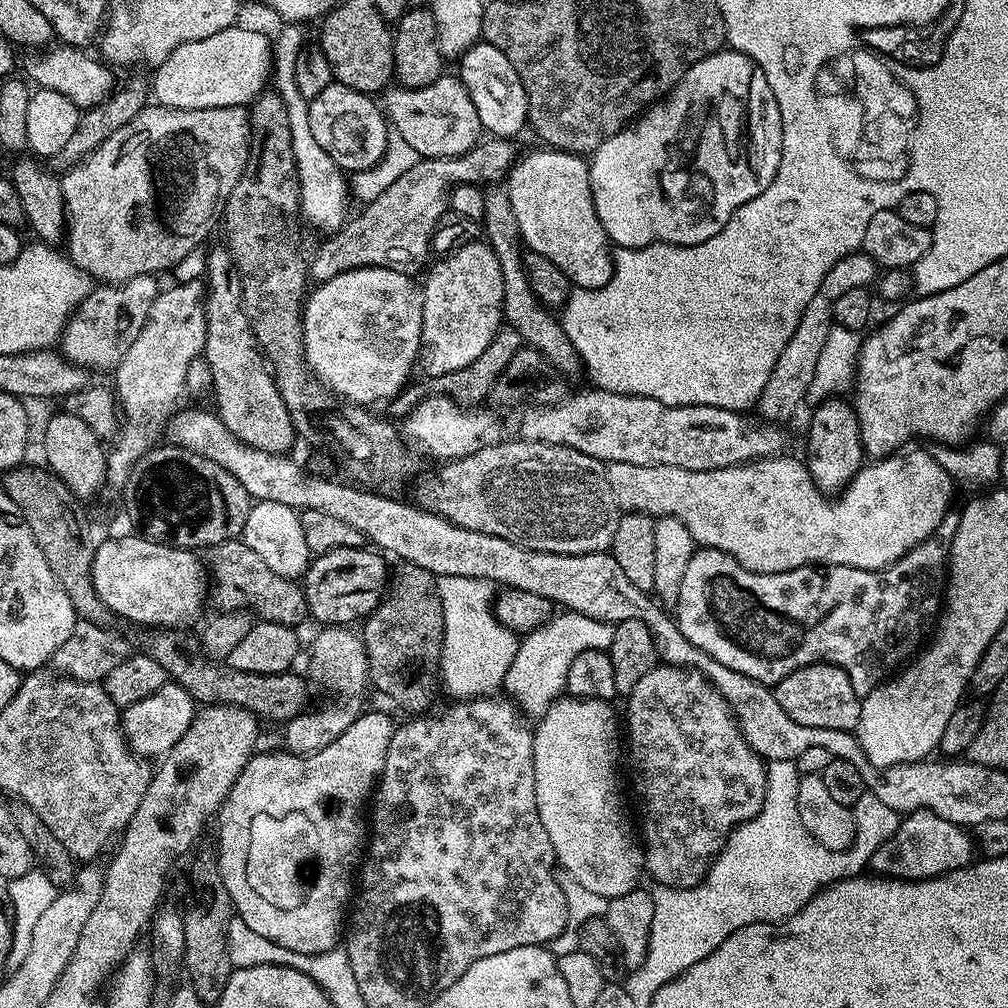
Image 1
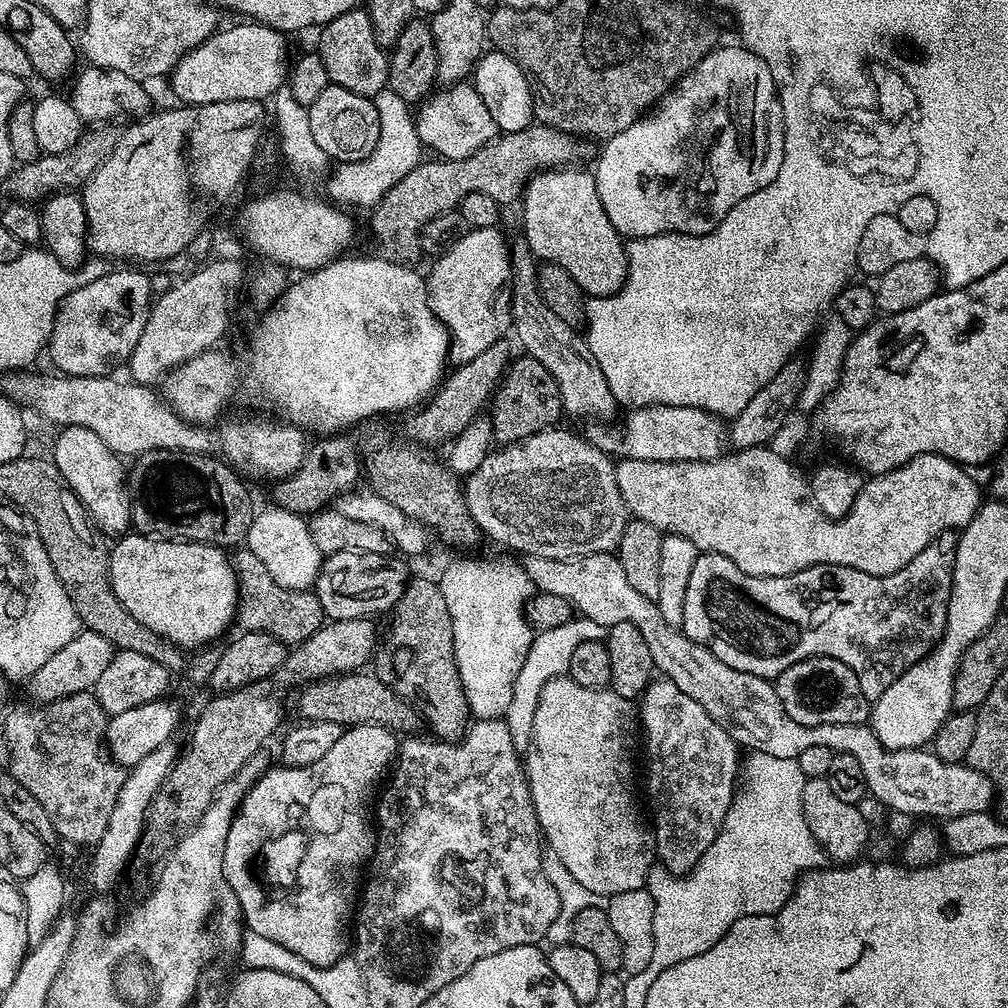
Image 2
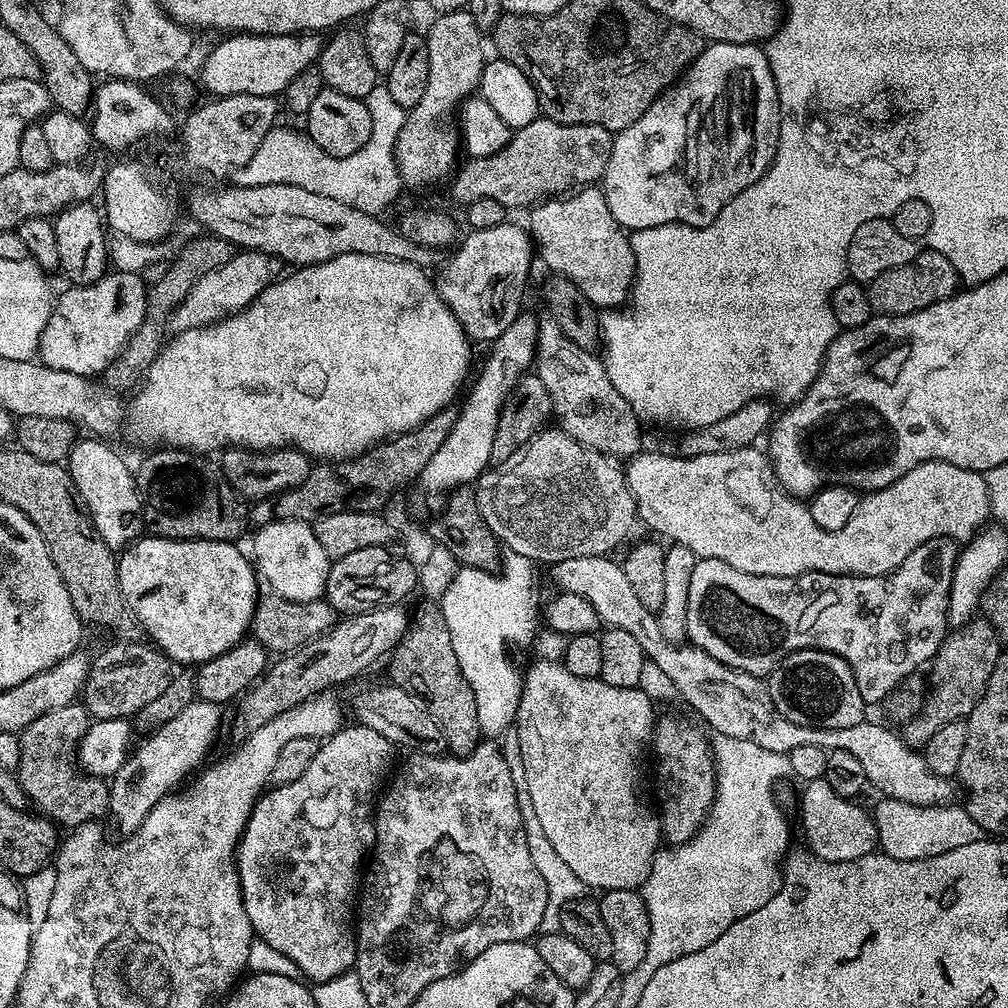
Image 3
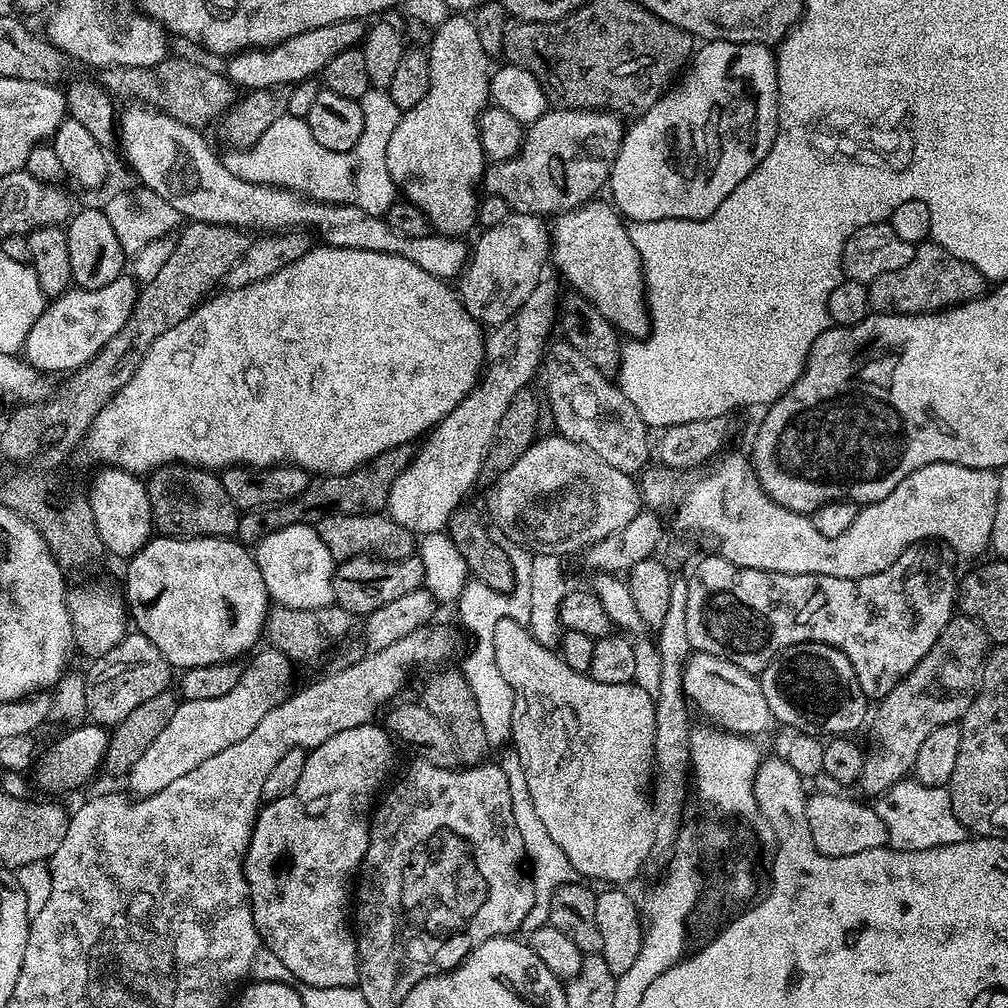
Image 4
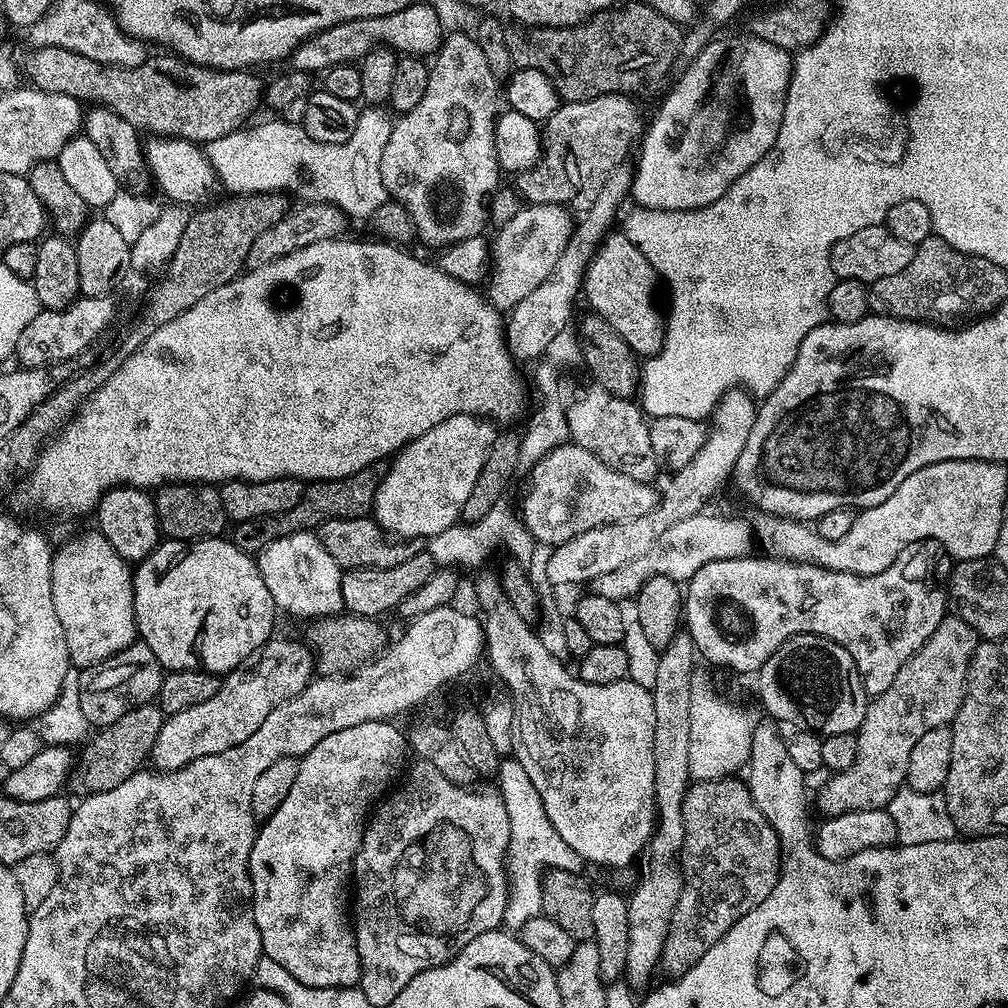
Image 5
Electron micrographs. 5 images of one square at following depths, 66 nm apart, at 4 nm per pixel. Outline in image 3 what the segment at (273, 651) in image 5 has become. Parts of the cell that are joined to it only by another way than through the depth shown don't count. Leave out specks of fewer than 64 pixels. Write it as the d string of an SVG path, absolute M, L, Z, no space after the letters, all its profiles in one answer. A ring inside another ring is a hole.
M197 698L190 706L186 706L186 710L182 710L182 714L177 714L165 724L159 725L149 740L144 740L141 744L139 741L135 745L123 766L111 777L108 789L108 812L116 819L121 833L138 830L138 826L142 824L146 814L154 810L156 803L181 785L190 772L195 773L209 759L208 751L220 732L220 712L221 705Z

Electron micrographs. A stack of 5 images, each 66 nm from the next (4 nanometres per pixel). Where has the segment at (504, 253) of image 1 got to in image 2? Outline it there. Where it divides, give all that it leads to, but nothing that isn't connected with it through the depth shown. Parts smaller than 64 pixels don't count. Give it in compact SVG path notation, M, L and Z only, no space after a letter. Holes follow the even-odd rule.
M523 234L517 235L510 244L512 254L512 328L514 336L520 339L525 353L534 357L550 374L554 374L554 382L558 382L558 390L562 398L562 406L567 415L589 416L592 422L608 422L618 411L618 405L610 386L606 386L606 378L598 362L594 362L594 354L590 354L585 337L575 328L571 328L546 302L542 302L538 290L537 257L533 256L528 239Z

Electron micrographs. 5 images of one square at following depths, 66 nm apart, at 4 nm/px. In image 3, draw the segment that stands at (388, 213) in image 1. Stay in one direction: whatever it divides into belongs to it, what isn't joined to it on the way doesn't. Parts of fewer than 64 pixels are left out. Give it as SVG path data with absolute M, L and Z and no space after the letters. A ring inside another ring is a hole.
M537 118L530 126L515 129L509 135L506 146L489 156L474 156L459 165L458 171L451 177L452 196L467 206L470 202L478 202L478 198L494 198L502 202L506 210L512 208L531 209L533 206L561 194L571 193L581 186L592 186L603 177L606 166L610 162L610 150L614 133L600 124L563 124L547 118Z

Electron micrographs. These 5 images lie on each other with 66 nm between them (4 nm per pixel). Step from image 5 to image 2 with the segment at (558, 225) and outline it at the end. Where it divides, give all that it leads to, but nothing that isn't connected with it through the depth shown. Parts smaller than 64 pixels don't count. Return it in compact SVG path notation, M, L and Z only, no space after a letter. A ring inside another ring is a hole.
M499 227L465 231L462 238L431 261L432 269L426 272L428 305L448 332L448 359L453 365L459 366L470 362L470 358L478 358L482 350L505 339L512 328L512 254L509 237L504 237L500 231Z

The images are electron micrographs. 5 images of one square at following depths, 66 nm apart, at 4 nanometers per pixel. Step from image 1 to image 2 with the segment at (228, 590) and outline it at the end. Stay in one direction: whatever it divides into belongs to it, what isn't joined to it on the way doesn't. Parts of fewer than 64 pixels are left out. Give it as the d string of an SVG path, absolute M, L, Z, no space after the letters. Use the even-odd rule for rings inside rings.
M247 550L240 551L234 556L236 585L240 591L240 598L236 601L235 623L240 623L239 627L245 632L270 634L286 646L301 644L303 640L314 635L326 620L315 591L290 590L278 586L278 582L270 578L266 566L262 566L258 554Z

